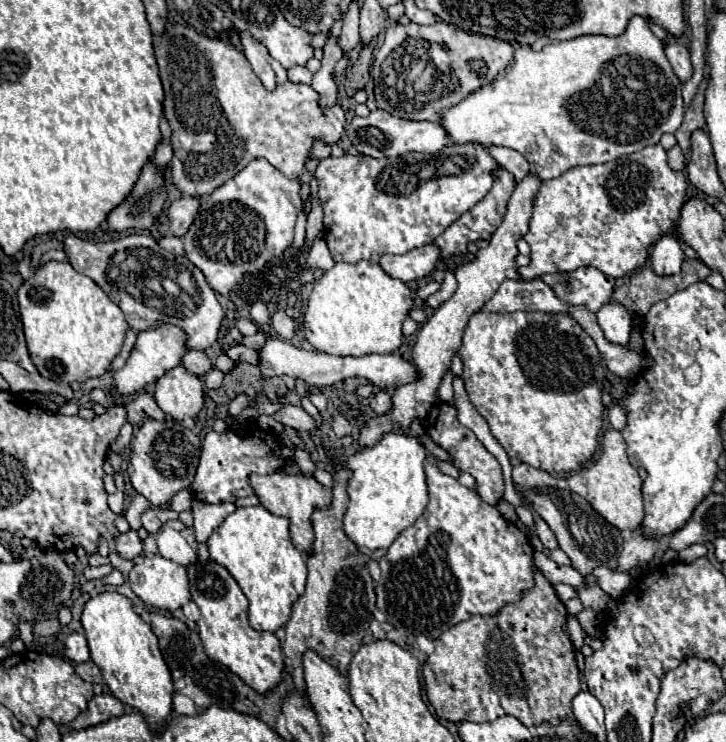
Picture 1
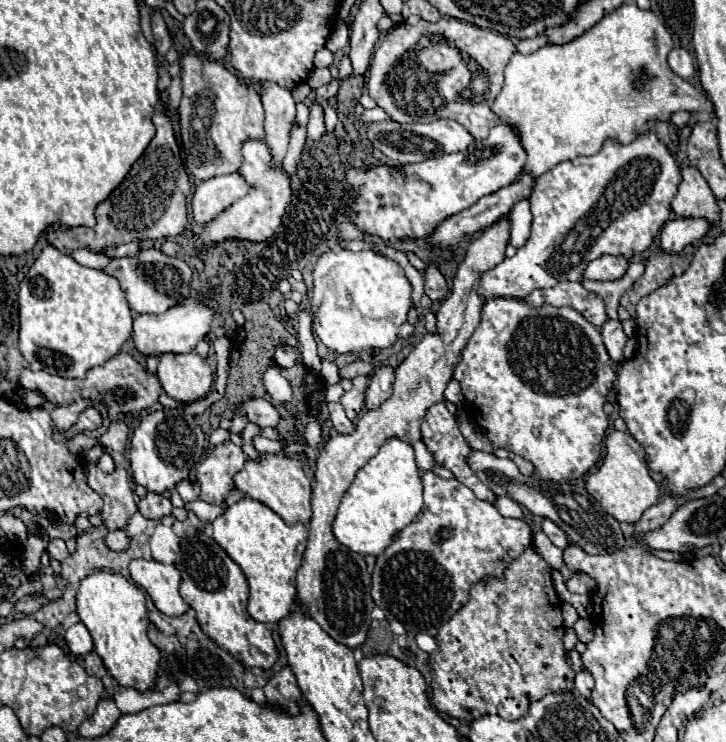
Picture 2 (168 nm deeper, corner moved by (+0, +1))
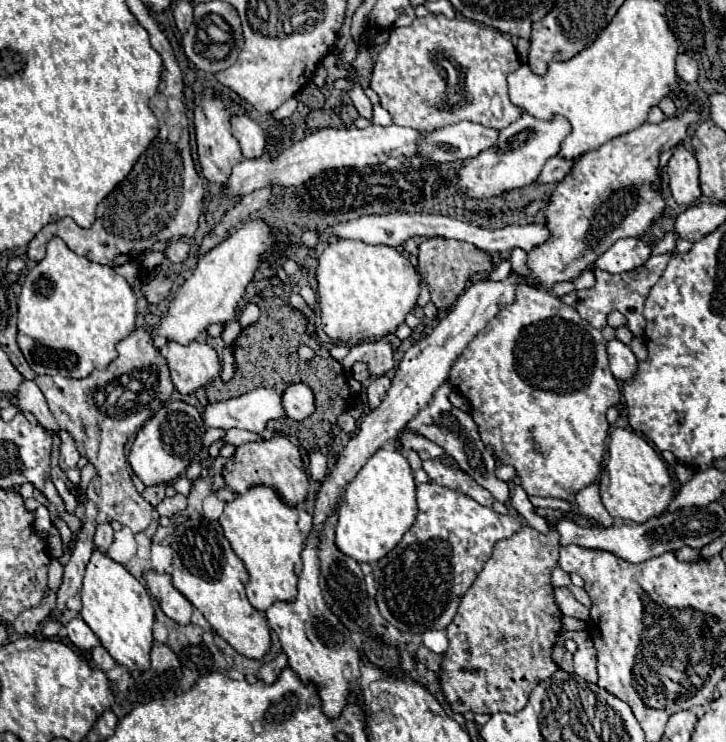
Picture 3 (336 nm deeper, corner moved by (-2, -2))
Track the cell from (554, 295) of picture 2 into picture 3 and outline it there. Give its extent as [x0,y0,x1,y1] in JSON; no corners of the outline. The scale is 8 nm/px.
[562,255,670,335]

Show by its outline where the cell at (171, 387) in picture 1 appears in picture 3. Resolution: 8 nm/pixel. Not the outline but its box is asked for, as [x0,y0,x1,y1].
[160,341,222,397]

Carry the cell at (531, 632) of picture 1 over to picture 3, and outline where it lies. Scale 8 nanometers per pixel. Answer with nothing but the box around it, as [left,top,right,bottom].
[440,523,562,713]

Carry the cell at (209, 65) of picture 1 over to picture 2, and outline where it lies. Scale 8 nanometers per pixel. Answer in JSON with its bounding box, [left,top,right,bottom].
[180,54,264,180]

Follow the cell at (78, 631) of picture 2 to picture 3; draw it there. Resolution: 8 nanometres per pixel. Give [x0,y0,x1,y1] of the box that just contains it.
[66,617,100,651]

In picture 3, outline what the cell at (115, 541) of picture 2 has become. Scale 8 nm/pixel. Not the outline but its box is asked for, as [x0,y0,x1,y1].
[94,523,114,551]

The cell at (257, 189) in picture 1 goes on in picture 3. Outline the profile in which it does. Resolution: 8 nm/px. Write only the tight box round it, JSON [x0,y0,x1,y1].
[232,115,266,161]

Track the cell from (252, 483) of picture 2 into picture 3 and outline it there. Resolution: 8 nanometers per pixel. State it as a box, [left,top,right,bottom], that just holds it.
[224,435,310,507]

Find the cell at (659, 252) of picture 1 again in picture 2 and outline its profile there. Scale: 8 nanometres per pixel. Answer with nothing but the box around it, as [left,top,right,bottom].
[660,218,710,254]

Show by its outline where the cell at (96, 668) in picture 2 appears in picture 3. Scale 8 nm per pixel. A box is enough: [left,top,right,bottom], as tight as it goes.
[92,645,116,673]

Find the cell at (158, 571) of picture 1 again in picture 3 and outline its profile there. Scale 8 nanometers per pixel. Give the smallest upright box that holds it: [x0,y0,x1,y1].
[144,571,192,625]

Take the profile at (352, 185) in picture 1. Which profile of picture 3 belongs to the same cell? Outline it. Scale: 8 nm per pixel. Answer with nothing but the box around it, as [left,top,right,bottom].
[458,115,570,199]

